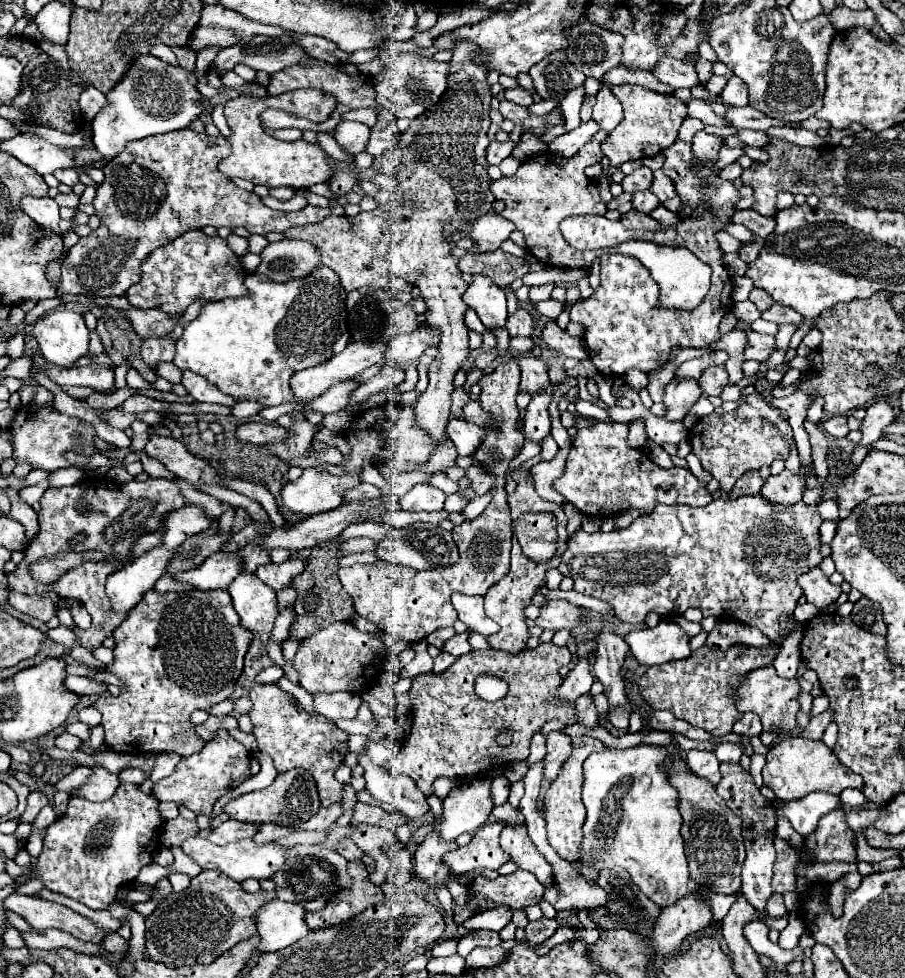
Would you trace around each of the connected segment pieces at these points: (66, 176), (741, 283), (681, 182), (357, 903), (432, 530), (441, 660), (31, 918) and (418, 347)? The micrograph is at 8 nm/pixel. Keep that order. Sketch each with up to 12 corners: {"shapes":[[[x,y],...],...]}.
{"shapes":[[[77,169],[57,171],[61,183],[73,187],[79,183]],[[747,277],[733,279],[733,299],[745,301],[753,289]],[[691,143],[665,149],[683,221],[665,229],[673,247],[693,251],[693,235],[715,235],[735,211],[739,191],[691,165]],[[361,861],[349,863],[351,889],[305,915],[309,929],[349,921],[383,901]],[[393,531],[377,557],[419,571],[453,565],[451,531]],[[441,651],[435,657],[433,673],[441,673],[457,661],[457,657]],[[11,893],[5,909],[39,931],[55,929],[101,943],[97,929],[59,903]],[[421,325],[411,335],[397,335],[385,361],[407,367],[427,347],[437,333]]]}

